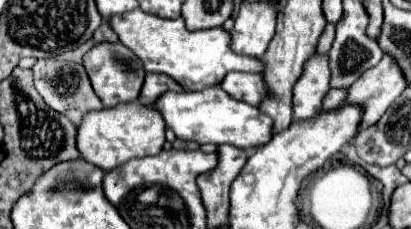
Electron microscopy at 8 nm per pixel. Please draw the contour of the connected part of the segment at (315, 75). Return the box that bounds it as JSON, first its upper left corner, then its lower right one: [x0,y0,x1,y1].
[293,55,329,121]

